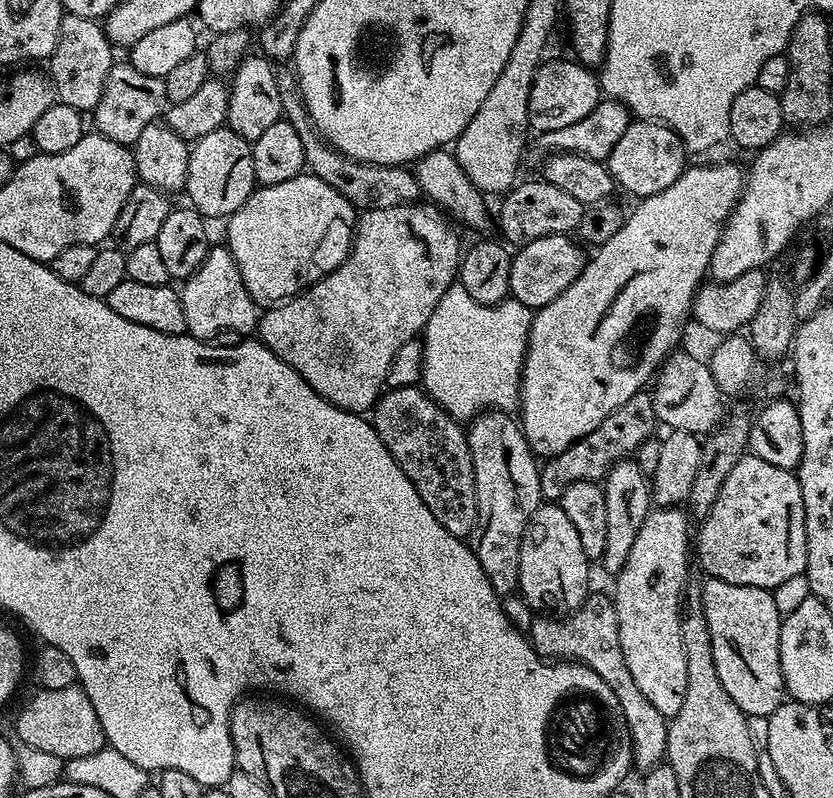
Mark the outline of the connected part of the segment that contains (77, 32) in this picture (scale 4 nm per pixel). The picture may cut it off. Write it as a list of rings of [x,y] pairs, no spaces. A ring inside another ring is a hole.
[[[65,12],[58,30],[58,42],[46,64],[47,75],[51,76],[56,88],[57,101],[66,106],[74,106],[81,114],[91,113],[98,106],[98,98],[102,98],[106,78],[112,69],[112,52],[114,45],[109,42],[100,20]]]

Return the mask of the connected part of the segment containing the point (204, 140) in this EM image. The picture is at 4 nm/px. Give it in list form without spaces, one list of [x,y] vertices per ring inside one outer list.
[[[225,126],[214,130],[191,145],[184,188],[188,192],[187,203],[201,216],[232,216],[234,210],[238,210],[238,206],[242,206],[242,202],[246,202],[246,198],[250,198],[257,187],[251,143],[243,140],[231,128]]]

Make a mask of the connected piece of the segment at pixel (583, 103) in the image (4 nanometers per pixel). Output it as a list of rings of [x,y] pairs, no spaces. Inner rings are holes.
[[[575,58],[569,60],[545,59],[534,74],[534,82],[530,86],[530,102],[528,103],[528,126],[537,133],[550,130],[562,130],[562,126],[570,126],[580,122],[590,114],[602,99],[602,89],[597,73]]]

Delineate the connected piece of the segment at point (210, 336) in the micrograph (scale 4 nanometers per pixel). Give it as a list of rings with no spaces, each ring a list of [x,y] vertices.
[[[223,245],[211,247],[203,264],[183,283],[183,286],[180,293],[187,333],[196,340],[210,342],[224,332],[248,336],[255,331],[260,317],[258,305],[250,298],[237,263],[234,262],[227,247]]]

